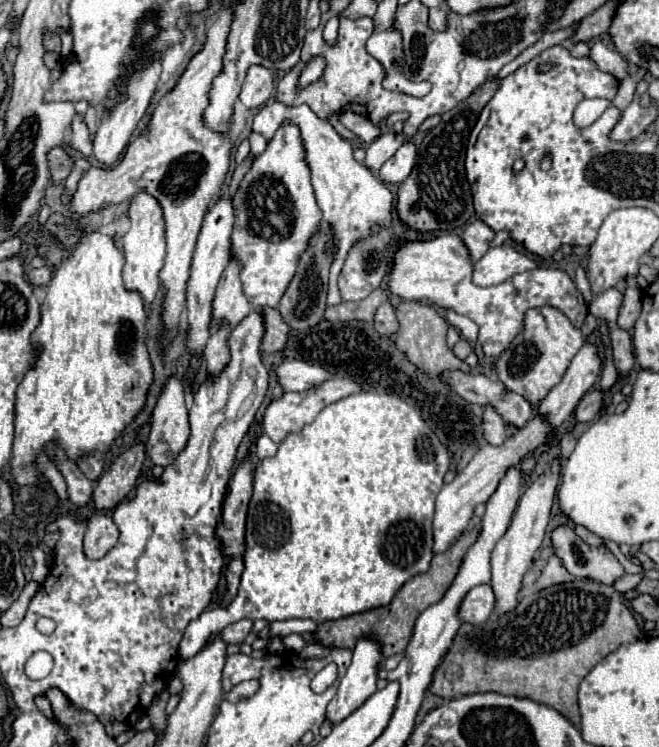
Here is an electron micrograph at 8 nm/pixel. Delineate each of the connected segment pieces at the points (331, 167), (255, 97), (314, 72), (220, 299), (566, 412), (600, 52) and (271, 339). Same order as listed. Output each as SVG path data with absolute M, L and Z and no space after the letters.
M277 100L265 104L253 120L253 132L271 140L273 132L277 132L277 128L281 128L283 124L299 126L303 148L305 148L305 162L311 170L311 186L313 186L317 204L323 210L325 220L329 224L333 224L333 228L335 228L339 250L337 250L335 262L331 266L329 296L327 296L327 306L335 306L335 304L343 302L339 296L339 288L337 288L337 276L343 268L343 260L345 260L349 248L359 238L367 238L373 224L379 224L379 226L389 224L393 196L387 190L387 186L379 178L375 178L365 164L359 164L353 158L351 144L345 138L341 138L327 120L321 120L307 104L287 106Z
M251 66L245 76L239 100L247 108L259 108L271 98L273 90L275 90L275 82L271 72L263 66Z
M313 58L305 70L301 72L301 78L299 78L299 86L307 86L307 84L313 84L315 80L321 78L323 74L323 68L325 68L325 60L323 58Z
M233 258L227 264L215 292L215 300L213 300L213 326L215 328L221 320L229 320L235 326L253 310L253 306L247 302L243 294L239 272L241 272L241 260Z
M585 342L577 356L571 360L571 366L567 368L563 380L539 404L539 414L549 418L555 428L561 426L565 418L573 414L581 396L595 386L601 374L601 366L603 364L597 352L597 344Z
M595 42L593 44L591 58L595 60L595 64L597 64L599 70L613 74L617 80L623 80L625 76L629 76L627 62L621 58L621 54L615 52L615 50L609 50L603 42Z
M259 308L263 322L265 322L265 334L261 340L263 352L279 352L283 350L289 334L289 326L281 320L281 314L277 308Z

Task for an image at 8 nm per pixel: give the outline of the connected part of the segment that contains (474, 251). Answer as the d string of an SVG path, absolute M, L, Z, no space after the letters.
M475 220L465 228L463 242L469 248L473 262L477 262L489 250L489 244L493 238L495 238L495 232L483 220Z

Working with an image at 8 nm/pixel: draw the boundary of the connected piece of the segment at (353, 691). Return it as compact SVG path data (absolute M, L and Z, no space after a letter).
M371 636L357 640L353 648L353 662L343 676L335 698L327 706L327 718L337 724L355 712L373 692L377 692L377 672L383 662L381 644Z

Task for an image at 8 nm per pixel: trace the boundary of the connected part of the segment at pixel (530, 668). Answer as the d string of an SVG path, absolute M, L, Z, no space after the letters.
M573 580L573 582L567 582L567 584L557 584L557 586L549 586L549 588L543 588L543 590L537 590L533 594L527 594L519 600L519 606L511 612L511 614L505 614L505 616L491 616L485 624L479 624L479 626L471 626L471 624L463 624L455 636L455 642L451 646L451 650L447 652L447 656L443 658L441 666L437 668L435 672L435 678L433 678L433 684L431 684L431 692L445 698L445 700L451 700L451 698L461 698L461 696L467 696L467 694L477 694L477 692L501 692L505 696L529 696L529 700L537 700L539 704L545 704L545 706L551 706L555 708L557 712L561 712L571 724L579 726L579 706L577 706L577 688L581 684L581 680L591 672L591 668L601 662L609 652L617 650L621 644L631 644L633 640L641 640L643 638L643 632L637 624L637 620L633 618L633 612L629 610L629 606L625 604L625 594L615 590L613 586L605 586L601 582L593 582L593 580Z

